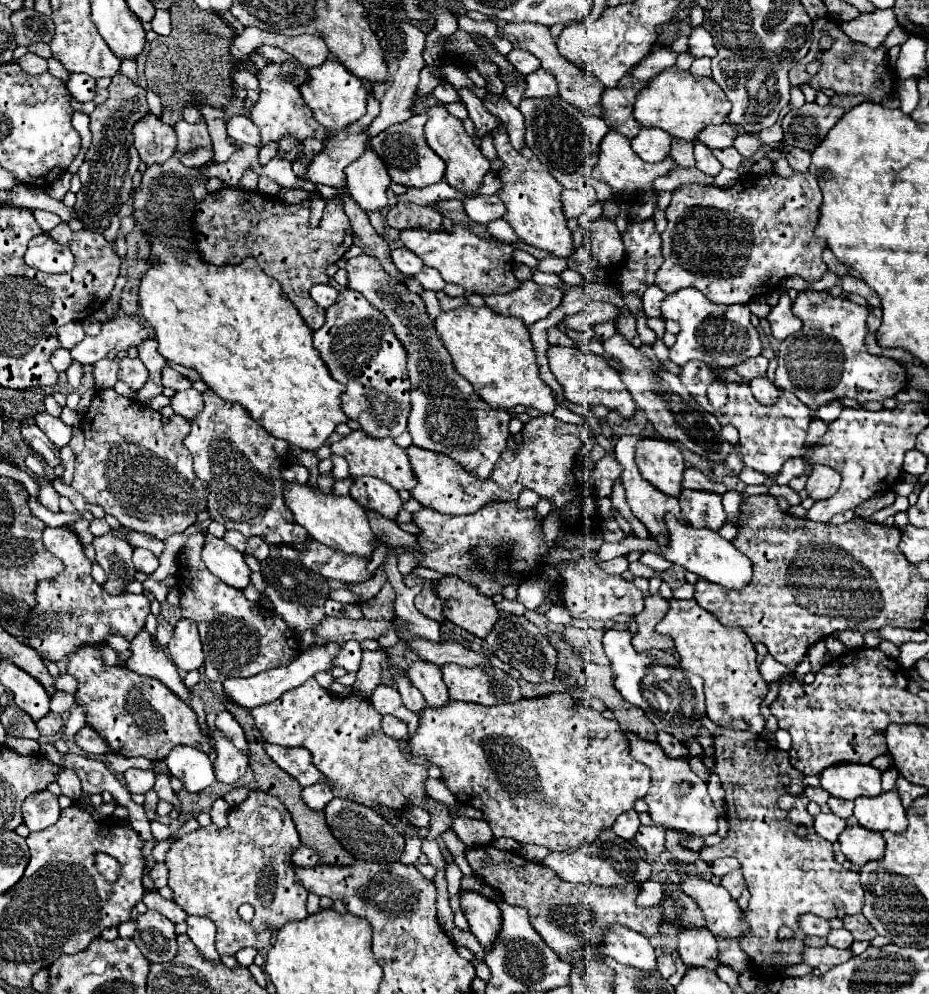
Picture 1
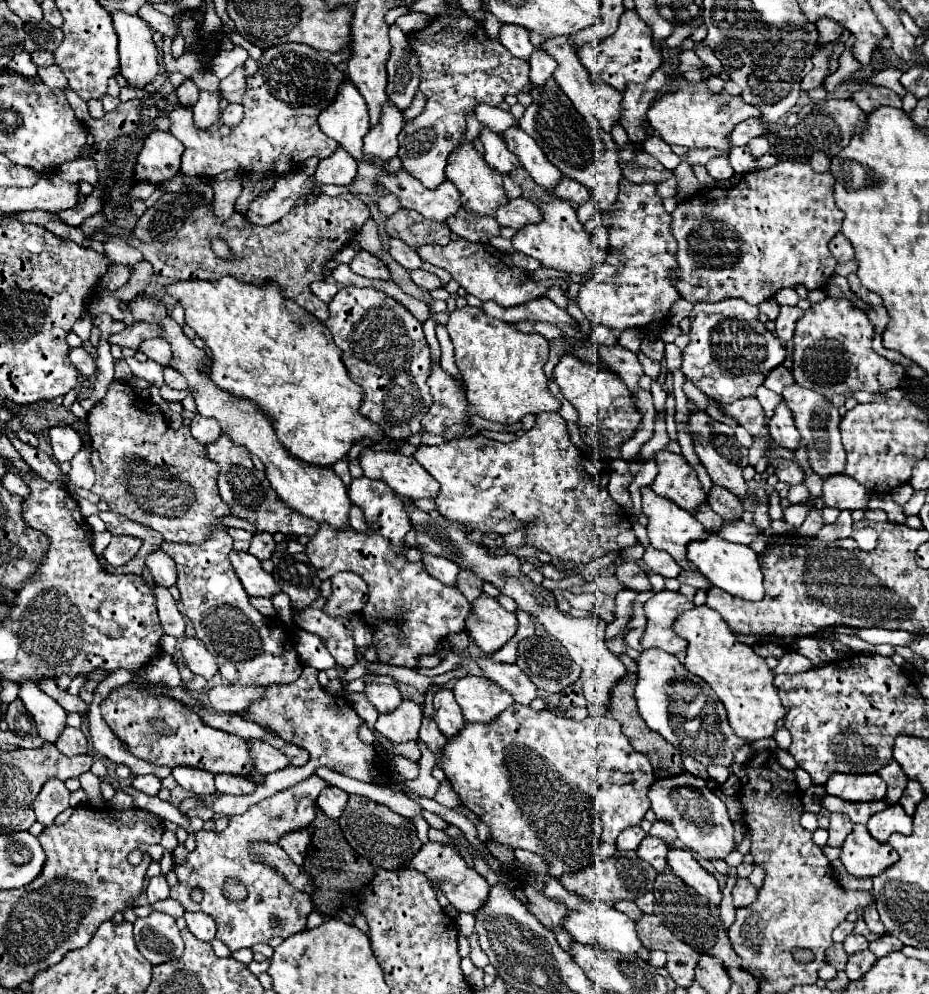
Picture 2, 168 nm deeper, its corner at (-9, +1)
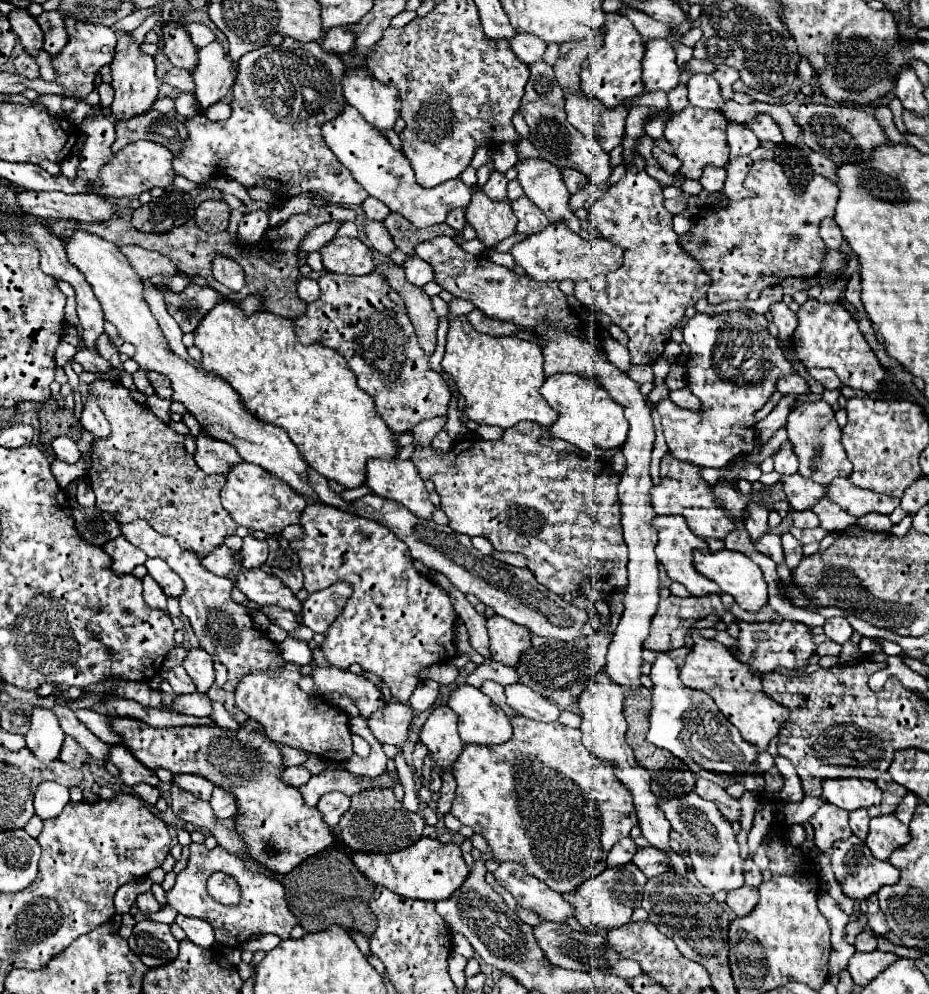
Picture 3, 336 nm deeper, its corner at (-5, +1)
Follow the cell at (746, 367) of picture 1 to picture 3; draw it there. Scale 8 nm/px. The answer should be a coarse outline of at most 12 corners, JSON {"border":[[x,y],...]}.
{"border":[[799,375],[777,381],[777,391],[805,395],[809,385]]}

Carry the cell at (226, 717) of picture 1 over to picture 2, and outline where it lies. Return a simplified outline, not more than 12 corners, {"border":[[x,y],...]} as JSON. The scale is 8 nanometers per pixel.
{"border":[[249,739],[257,771],[269,775],[289,765],[279,749]]}

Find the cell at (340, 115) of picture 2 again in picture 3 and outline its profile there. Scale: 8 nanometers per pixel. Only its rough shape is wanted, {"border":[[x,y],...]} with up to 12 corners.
{"border":[[355,107],[321,127],[355,181],[415,227],[465,207],[457,177],[417,185],[403,153]]}

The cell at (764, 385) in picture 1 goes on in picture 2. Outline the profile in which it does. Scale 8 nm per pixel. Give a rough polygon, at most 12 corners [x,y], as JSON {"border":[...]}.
{"border":[[785,403],[769,421],[771,439],[789,451],[801,447]]}

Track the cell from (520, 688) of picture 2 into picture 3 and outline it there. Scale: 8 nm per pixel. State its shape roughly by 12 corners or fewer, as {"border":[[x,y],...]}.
{"border":[[523,683],[505,687],[507,705],[533,721],[557,721],[561,709]]}

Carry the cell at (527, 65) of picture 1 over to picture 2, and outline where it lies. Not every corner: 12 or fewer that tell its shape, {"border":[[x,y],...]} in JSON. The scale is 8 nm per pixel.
{"border":[[501,23],[499,43],[515,57],[529,59],[535,47],[529,31]]}

